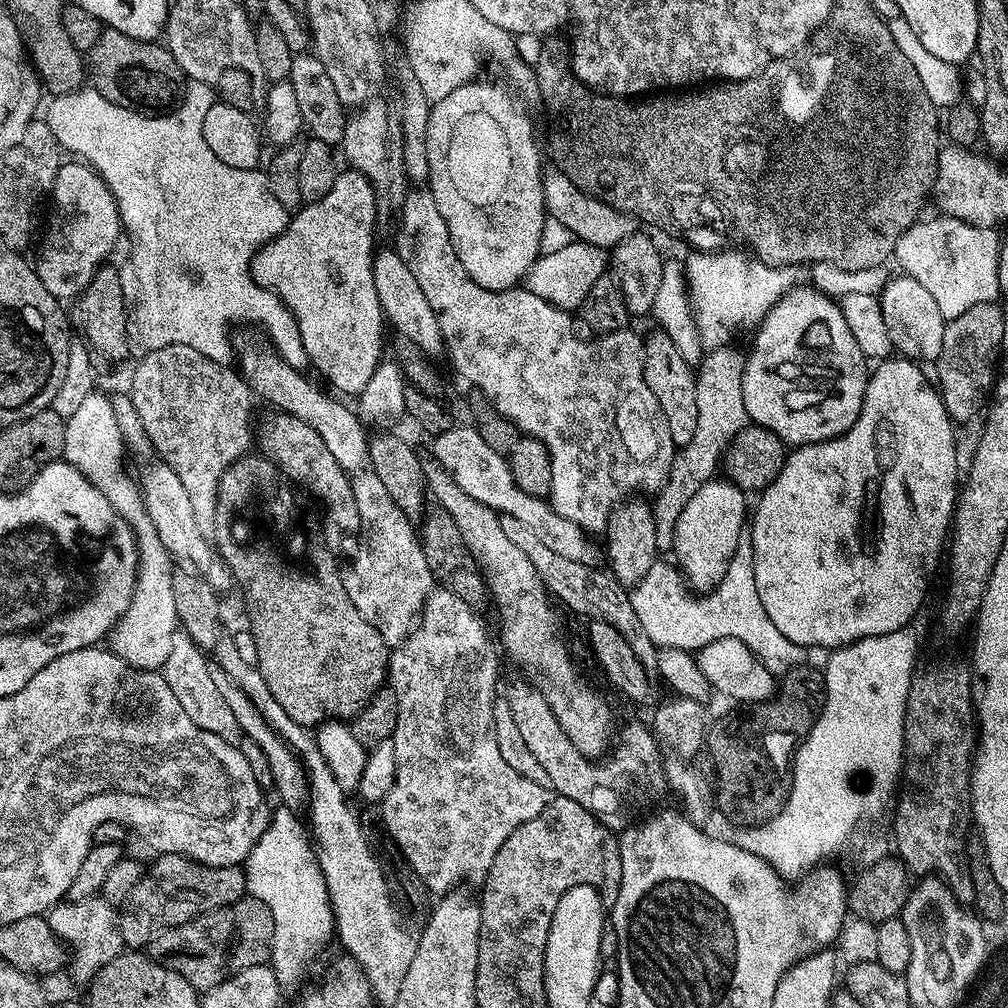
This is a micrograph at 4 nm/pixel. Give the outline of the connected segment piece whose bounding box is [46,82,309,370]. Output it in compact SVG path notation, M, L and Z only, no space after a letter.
M208 82L189 83L186 88L184 103L176 111L167 114L145 114L135 112L129 108L123 108L106 98L102 98L102 94L98 89L91 86L81 86L74 92L61 92L53 95L51 99L52 101L48 104L46 123L50 126L54 138L65 153L73 152L76 155L73 157L79 158L85 164L89 164L108 183L108 189L114 194L116 205L120 211L120 222L123 231L126 233L127 239L129 236L136 243L132 248L132 274L140 292L140 302L142 304L140 328L144 331L144 340L148 343L146 345L152 346L157 344L164 347L184 344L195 348L197 352L214 361L227 363L231 359L229 356L232 350L230 346L230 326L252 322L254 324L261 324L268 331L269 338L276 343L274 345L275 351L291 368L307 369L309 362L306 350L302 346L302 334L298 334L298 326L294 322L290 310L287 306L280 303L279 296L270 294L268 288L263 287L261 284L254 284L250 275L252 255L263 244L269 244L275 236L282 234L282 230L288 225L290 212L289 209L283 208L280 205L278 198L274 198L274 194L268 185L267 171L257 170L256 168L226 166L226 162L219 160L214 154L214 150L210 150L210 146L206 146L206 138L202 134L202 126L206 118L206 110L210 110L210 106L214 103L213 85Z

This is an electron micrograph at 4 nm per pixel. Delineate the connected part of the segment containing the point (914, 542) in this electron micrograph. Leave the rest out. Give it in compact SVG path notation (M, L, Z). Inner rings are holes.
M885 358L879 361L871 369L862 410L854 426L850 426L850 430L835 436L833 440L793 447L785 455L778 478L774 478L772 485L759 493L757 500L760 501L754 504L754 511L750 516L750 531L754 550L754 586L758 586L758 599L770 622L778 626L778 634L786 634L786 638L790 638L790 642L794 642L799 648L835 650L845 644L852 644L855 640L908 628L916 611L924 604L928 579L931 578L940 555L942 560L946 552L946 541L950 536L958 499L958 476L956 480L956 436L952 433L954 421L948 417L943 395L935 387L932 389L928 385L920 368L923 367L919 363L907 358Z

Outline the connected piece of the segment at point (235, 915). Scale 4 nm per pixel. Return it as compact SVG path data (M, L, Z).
M245 894L241 900L234 902L225 908L210 910L198 918L194 918L185 924L179 924L173 928L167 928L165 932L158 933L148 945L146 952L152 959L182 974L186 982L193 984L197 990L207 990L220 982L225 982L232 975L247 967L258 966L265 963L272 955L272 939L274 938L274 918L266 906L266 902Z

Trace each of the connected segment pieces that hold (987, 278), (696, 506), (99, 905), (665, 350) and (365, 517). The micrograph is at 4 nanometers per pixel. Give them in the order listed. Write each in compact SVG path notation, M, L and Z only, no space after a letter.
M936 214L933 220L917 220L898 238L894 260L900 263L903 275L926 286L945 321L953 320L958 314L966 314L970 306L1001 299L998 266L1002 236L998 233L996 228L979 228L952 216Z
M713 478L704 483L702 490L686 502L682 514L678 514L671 551L676 552L675 563L689 589L700 594L710 592L722 578L726 578L734 550L738 550L738 538L746 531L746 513L750 504L744 500L747 500L746 494L737 484L726 478Z
M99 894L88 896L85 900L69 900L65 898L59 904L48 909L46 919L57 938L64 941L65 945L70 949L72 976L81 986L91 982L98 974L98 970L102 970L102 966L114 962L114 958L118 958L121 952L125 951L126 945L120 933L120 917L117 909L110 902L106 902L104 897Z
M653 330L644 340L644 377L646 386L658 398L658 406L662 406L662 414L666 414L666 426L670 426L670 438L674 438L677 446L683 446L694 438L694 429L698 426L698 398L696 397L696 373L693 365L682 358L678 346L668 335Z
M361 470L351 477L354 498L358 502L361 525L366 529L362 540L362 557L351 561L352 568L343 569L344 589L354 602L358 614L382 634L390 646L404 643L416 627L428 593L433 591L434 577L426 562L426 554L420 545L413 521L396 505L394 498L386 494L378 474Z

